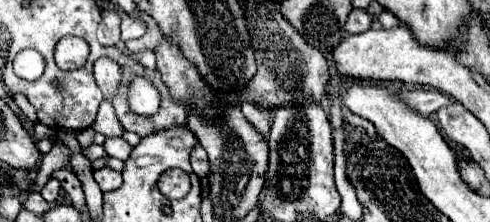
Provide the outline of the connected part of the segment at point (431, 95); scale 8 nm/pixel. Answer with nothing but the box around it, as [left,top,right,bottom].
[402,88,454,116]

